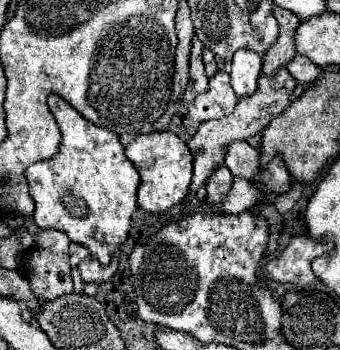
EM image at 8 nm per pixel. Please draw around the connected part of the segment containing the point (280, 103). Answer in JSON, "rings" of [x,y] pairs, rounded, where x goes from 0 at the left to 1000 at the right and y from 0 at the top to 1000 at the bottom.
{"rings":[[[826,197],[809,220],[768,214],[756,260],[744,271],[726,271],[721,283],[703,283],[697,300],[691,300],[691,317],[679,329],[668,329],[662,340],[644,340],[644,346],[603,346],[603,351],[591,351],[579,386],[568,386],[556,397],[556,409],[550,409],[562,437],[568,437],[568,477],[574,483],[568,483],[568,517],[562,517],[550,563],[538,569],[538,586],[550,586],[568,569],[568,557],[579,551],[579,540],[609,523],[615,500],[626,500],[626,483],[638,483],[638,466],[662,460],[668,420],[685,403],[721,403],[738,386],[768,380],[797,351],[803,334],[826,329],[856,300],[856,271],[862,271],[868,243],[874,237],[868,237],[862,214],[844,197]]]}

